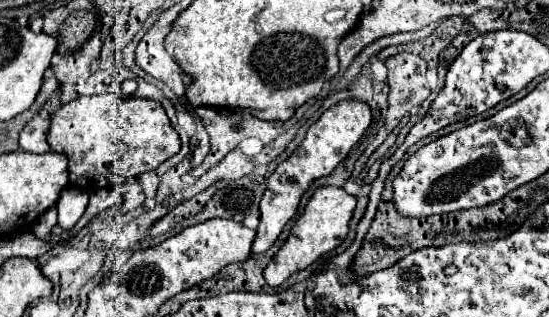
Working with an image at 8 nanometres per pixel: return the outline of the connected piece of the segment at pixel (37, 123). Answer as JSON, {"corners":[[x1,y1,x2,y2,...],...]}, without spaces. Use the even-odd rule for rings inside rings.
{"corners":[[45,105,41,109,41,113,25,125,25,129,21,131,21,137,19,137,19,143,21,143,23,151,29,151,29,153,47,153,47,151,51,151,51,147,47,143,47,129,49,129,51,113,53,113,51,107]]}

